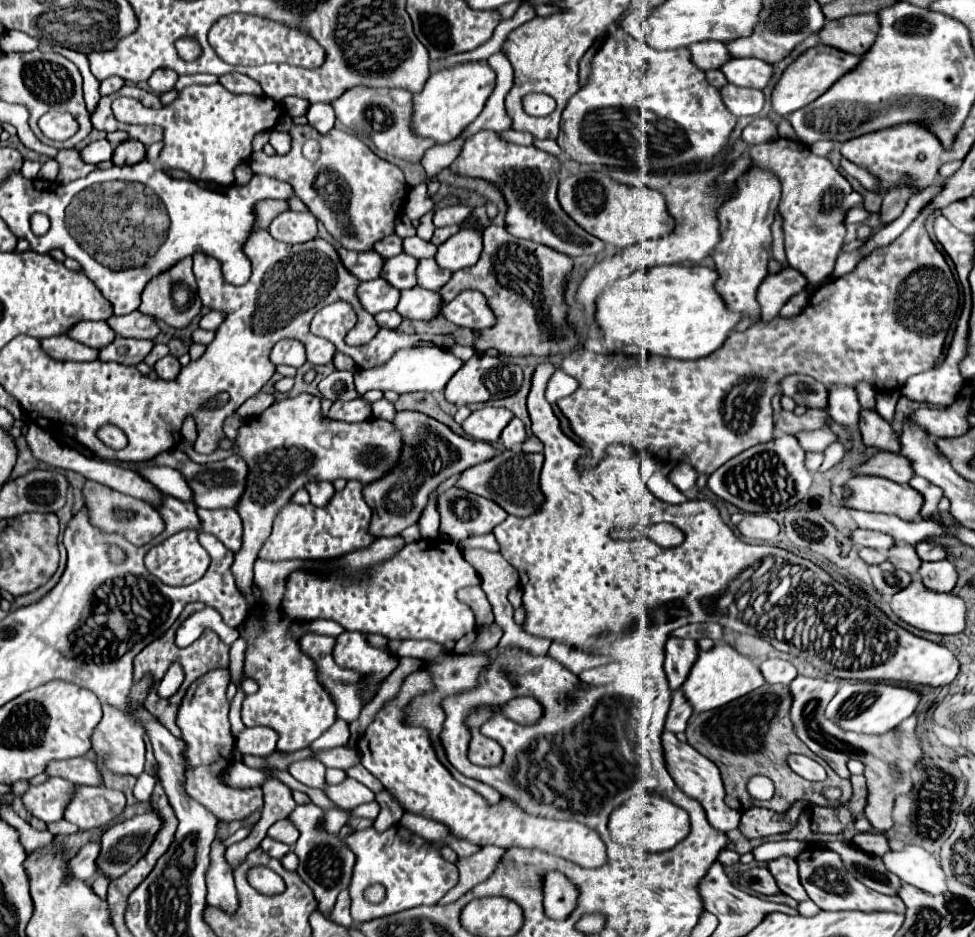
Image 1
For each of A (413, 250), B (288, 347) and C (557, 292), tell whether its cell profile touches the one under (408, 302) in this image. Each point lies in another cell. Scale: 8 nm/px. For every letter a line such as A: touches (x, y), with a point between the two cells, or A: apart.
A: apart
B: apart
C: touches (440, 296)

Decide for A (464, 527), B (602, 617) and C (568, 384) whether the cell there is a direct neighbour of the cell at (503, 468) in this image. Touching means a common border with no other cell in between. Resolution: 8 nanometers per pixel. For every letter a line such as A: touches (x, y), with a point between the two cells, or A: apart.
A: touches (484, 497)
B: touches (540, 491)
C: apart

